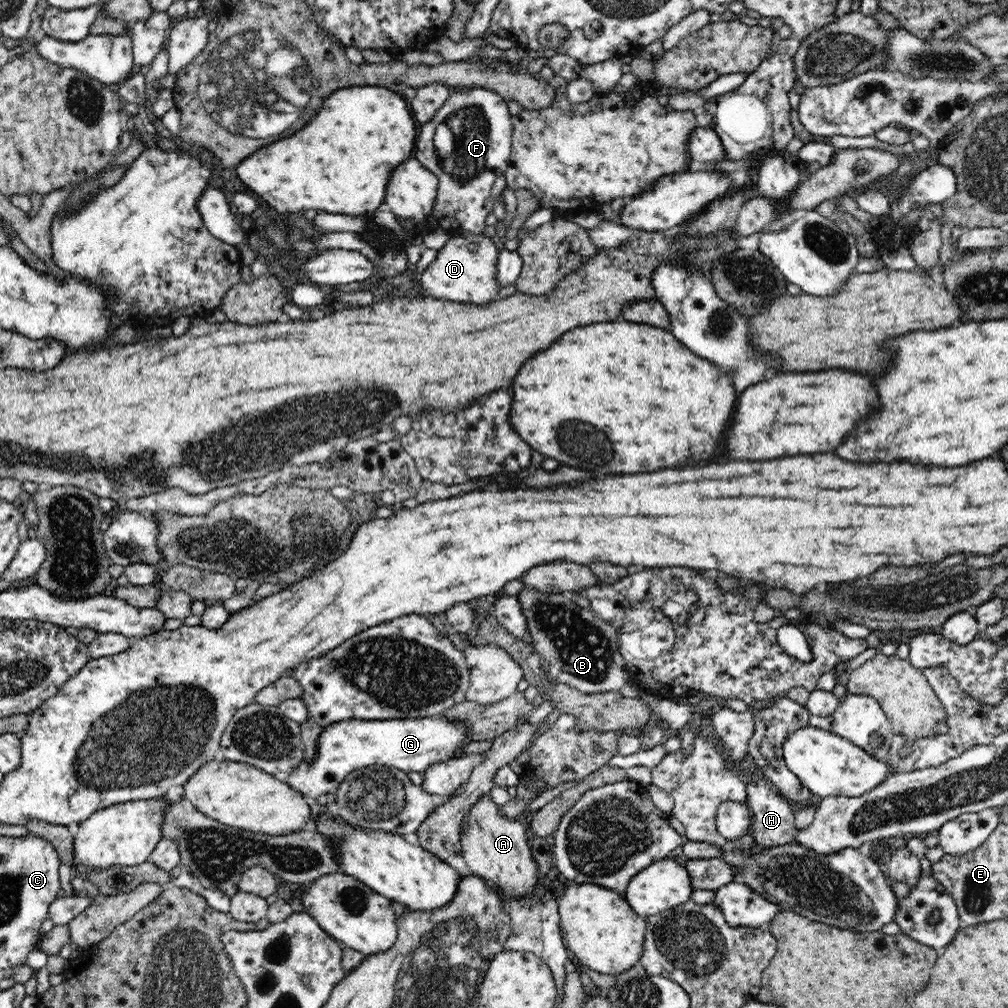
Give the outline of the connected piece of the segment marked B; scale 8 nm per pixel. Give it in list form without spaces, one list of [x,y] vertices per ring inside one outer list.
[[[524,586],[518,594],[518,605],[526,617],[526,629],[533,647],[548,663],[549,676],[577,688],[584,694],[619,691],[629,680],[626,662],[619,651],[619,631],[606,620],[602,620],[590,607],[582,607],[572,600],[573,592],[544,592],[539,588]]]

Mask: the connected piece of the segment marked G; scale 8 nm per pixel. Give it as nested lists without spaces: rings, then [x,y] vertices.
[[[406,718],[406,719],[389,719],[389,720],[360,720],[349,719],[341,722],[334,722],[320,732],[317,739],[317,754],[309,760],[302,758],[300,765],[297,765],[286,778],[281,778],[285,784],[302,793],[304,798],[317,799],[322,794],[328,795],[332,790],[336,790],[342,786],[342,782],[348,774],[352,774],[354,770],[361,770],[364,767],[372,767],[378,765],[380,767],[392,766],[402,770],[404,773],[425,772],[433,763],[441,762],[440,760],[448,760],[448,758],[456,758],[455,751],[458,751],[464,744],[469,743],[467,729],[460,722],[453,722],[446,718]]]

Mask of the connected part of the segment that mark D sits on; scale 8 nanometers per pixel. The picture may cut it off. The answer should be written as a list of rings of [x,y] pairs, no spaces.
[[[460,233],[449,238],[418,281],[426,295],[430,294],[433,299],[483,306],[498,299],[499,287],[496,282],[498,258],[498,248],[492,242],[491,235]]]

